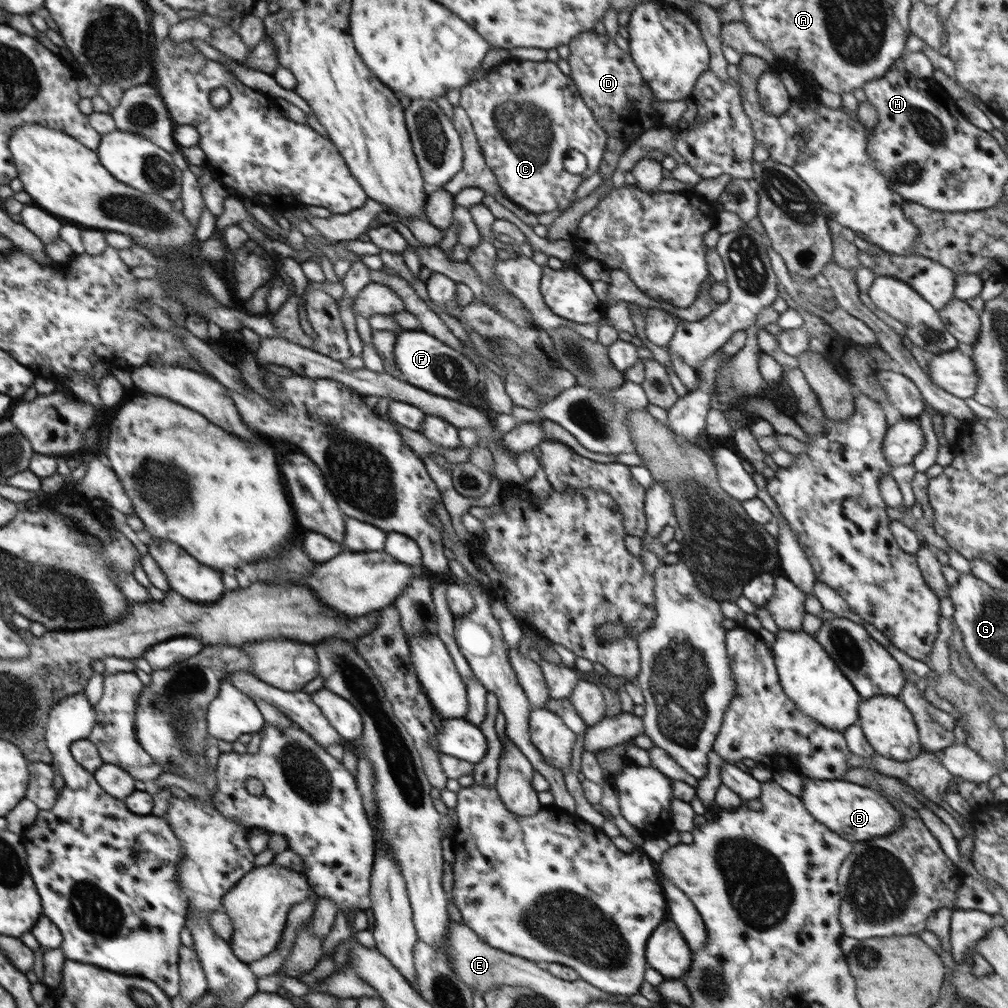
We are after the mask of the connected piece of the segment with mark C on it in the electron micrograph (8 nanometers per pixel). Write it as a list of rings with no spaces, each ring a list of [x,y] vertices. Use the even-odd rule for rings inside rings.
[[[510,60],[499,64],[494,69],[487,71],[486,74],[477,81],[472,81],[470,84],[461,88],[460,107],[462,107],[471,120],[478,144],[482,149],[483,157],[488,168],[492,170],[496,176],[498,184],[502,187],[503,194],[514,204],[518,204],[520,208],[528,210],[530,214],[550,213],[554,211],[566,210],[570,208],[570,204],[575,199],[575,194],[578,186],[586,180],[586,177],[599,172],[602,164],[603,154],[607,145],[606,131],[596,122],[589,106],[583,101],[577,86],[574,84],[572,77],[562,73],[558,64],[552,61],[535,62],[530,60]]]

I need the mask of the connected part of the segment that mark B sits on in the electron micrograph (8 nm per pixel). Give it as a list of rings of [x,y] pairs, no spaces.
[[[808,779],[803,783],[802,794],[799,797],[808,813],[817,822],[853,844],[886,836],[902,826],[902,815],[896,811],[894,804],[888,804],[886,798],[882,798],[871,788],[868,790],[868,786],[844,779],[832,781]]]

